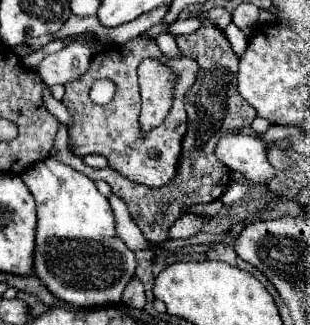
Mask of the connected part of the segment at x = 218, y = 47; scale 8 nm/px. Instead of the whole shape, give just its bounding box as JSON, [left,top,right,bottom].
[50,21,256,243]

